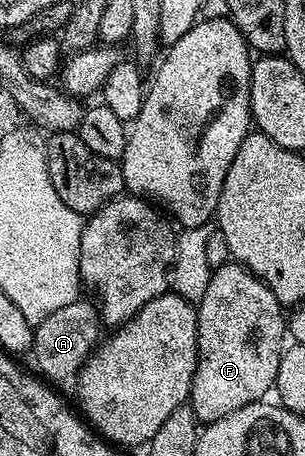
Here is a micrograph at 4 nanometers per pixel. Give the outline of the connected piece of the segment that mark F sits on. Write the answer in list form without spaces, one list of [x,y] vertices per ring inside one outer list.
[[[228,261],[221,267],[216,268],[210,277],[210,284],[207,285],[207,291],[203,294],[200,302],[196,304],[197,309],[197,368],[195,369],[195,377],[193,384],[189,390],[188,402],[191,404],[193,412],[196,413],[198,420],[202,424],[208,425],[219,421],[223,417],[227,417],[227,413],[235,413],[235,409],[243,409],[252,403],[260,403],[266,398],[265,395],[274,390],[277,374],[279,373],[279,361],[281,360],[281,352],[287,343],[287,315],[283,310],[282,303],[277,300],[275,293],[271,293],[271,289],[267,289],[267,285],[259,277],[251,274],[247,268],[241,266],[240,263]]]

